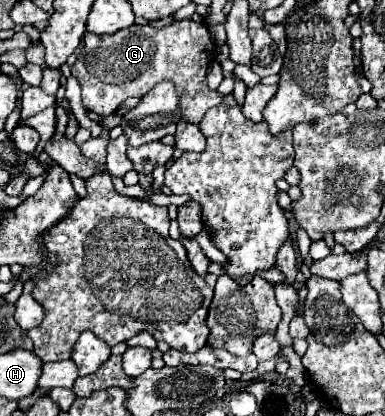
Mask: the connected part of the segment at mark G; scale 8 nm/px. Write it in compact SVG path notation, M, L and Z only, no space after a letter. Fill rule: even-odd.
M194 20L172 22L160 30L152 26L132 26L110 36L86 34L84 48L80 50L78 60L72 66L72 74L82 86L84 108L100 116L116 112L116 108L126 98L142 98L158 82L172 80L180 96L182 118L198 124L202 116L222 100L222 96L210 90L206 84L212 48L214 42L210 38L208 26Z

